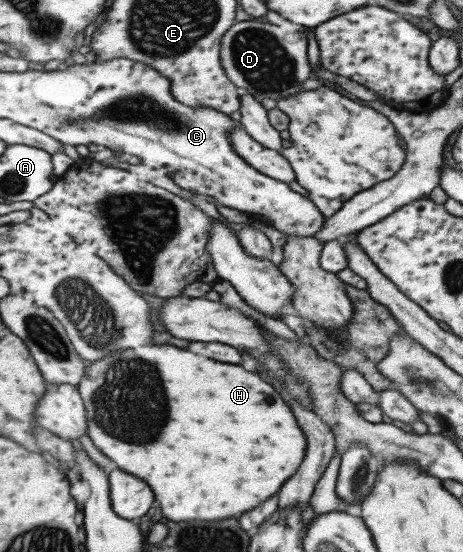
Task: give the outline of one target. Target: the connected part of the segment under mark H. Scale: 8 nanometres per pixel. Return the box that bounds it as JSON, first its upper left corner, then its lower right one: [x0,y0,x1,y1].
[76,345,305,521]

